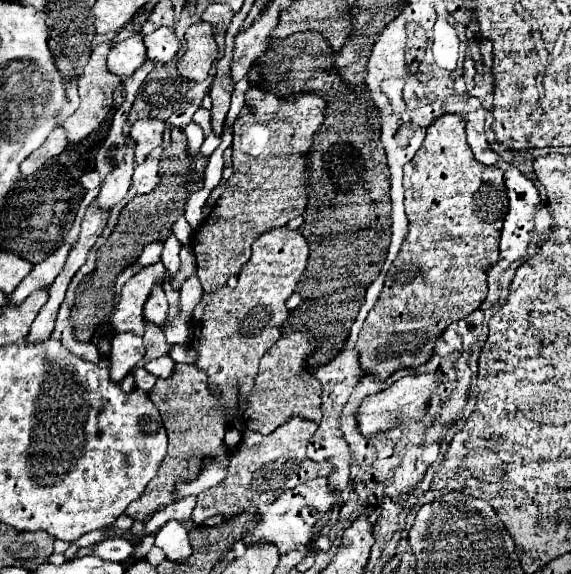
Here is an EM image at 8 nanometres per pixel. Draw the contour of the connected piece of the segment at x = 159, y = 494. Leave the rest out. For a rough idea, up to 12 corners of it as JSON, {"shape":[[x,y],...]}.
{"shape":[[176,365],[150,393],[168,453],[128,507],[146,521],[192,479],[192,455],[228,453],[228,421],[208,375]]}

